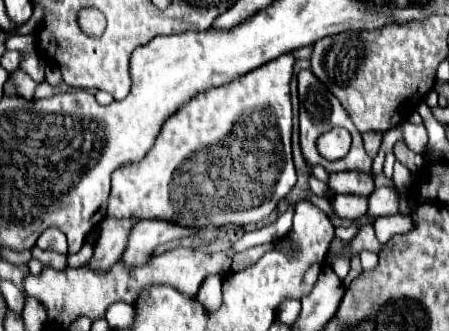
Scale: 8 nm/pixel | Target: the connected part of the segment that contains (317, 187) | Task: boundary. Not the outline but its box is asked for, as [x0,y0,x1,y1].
[308,175,332,197]

